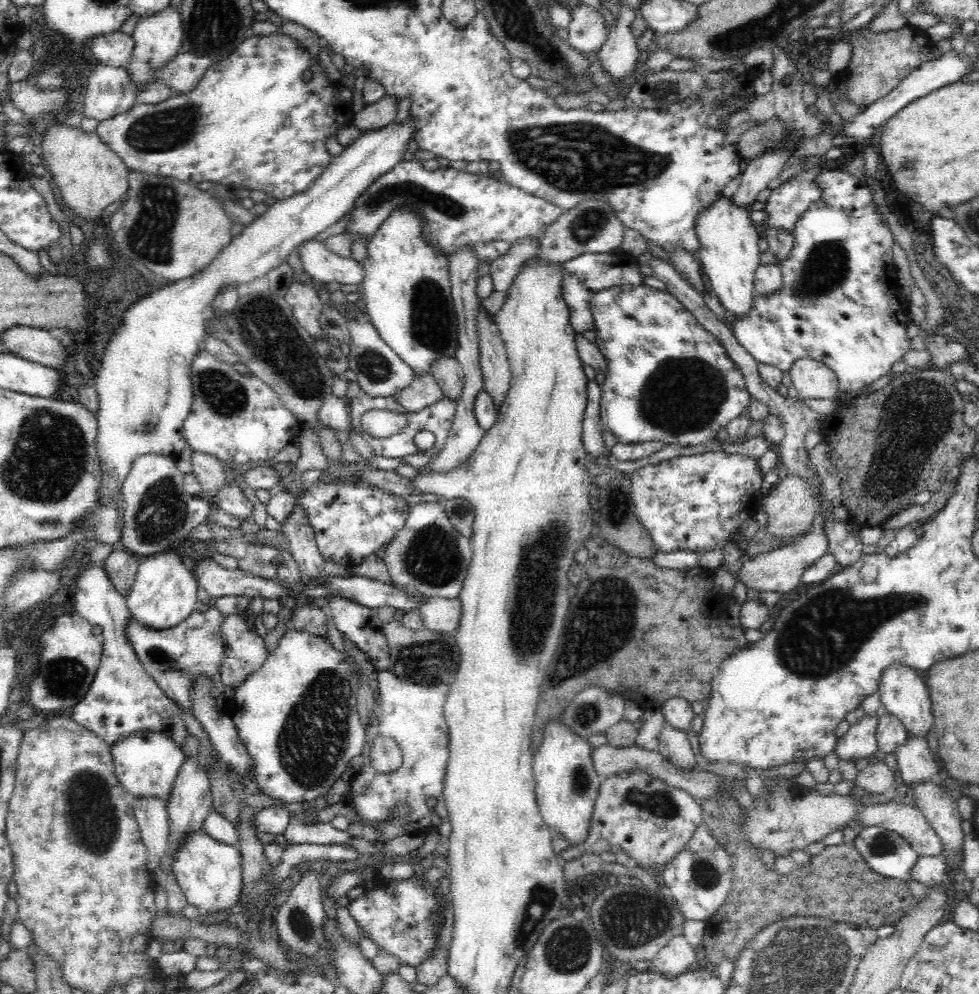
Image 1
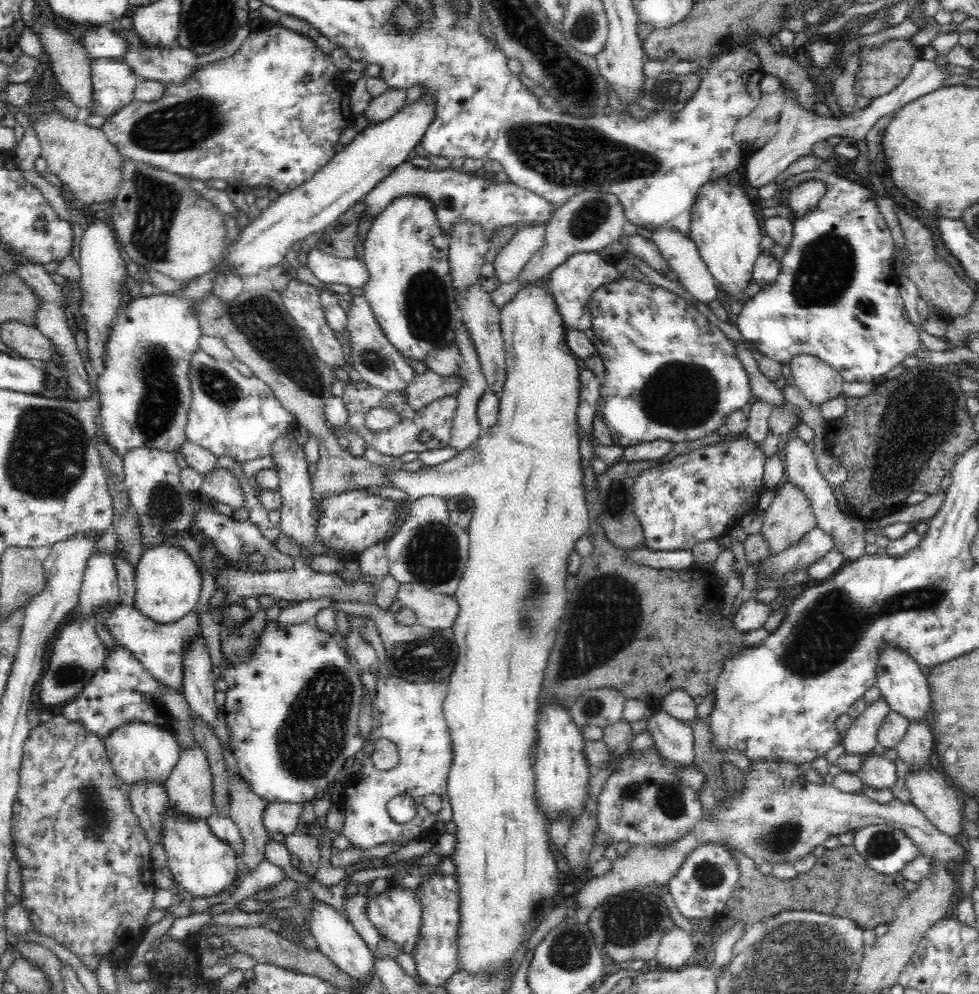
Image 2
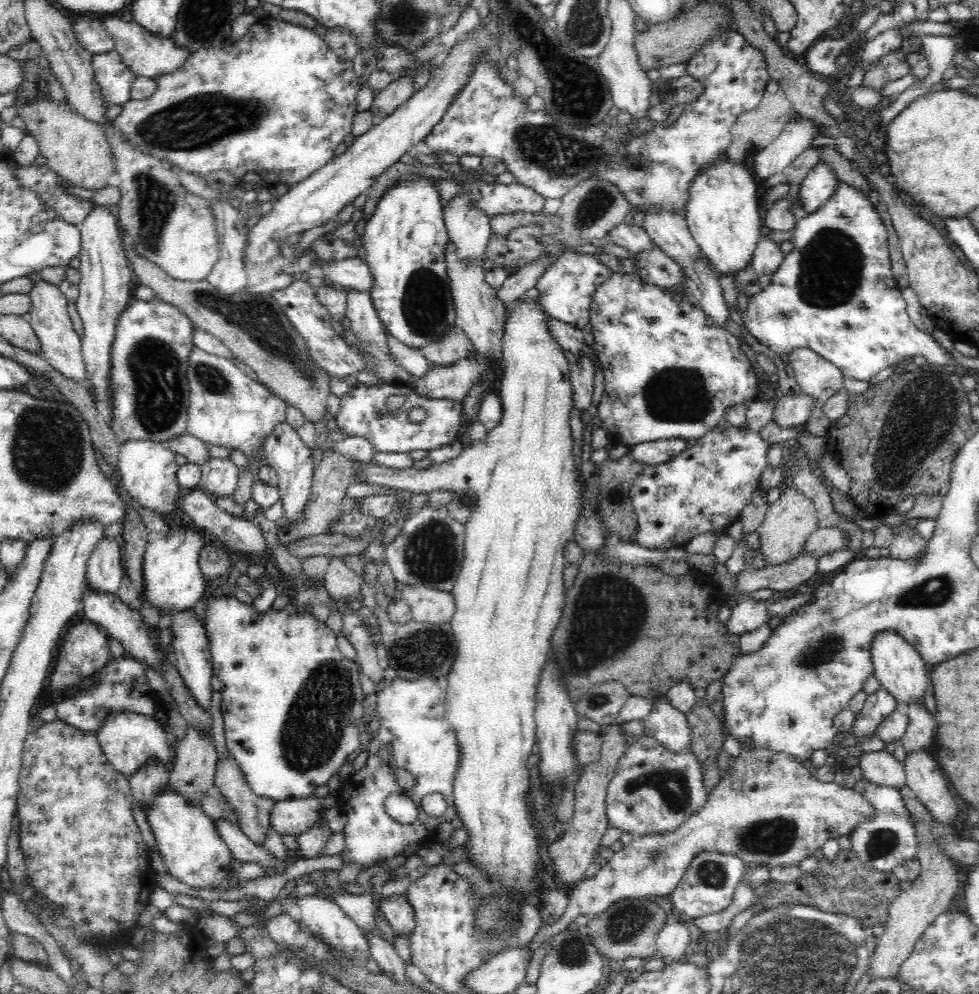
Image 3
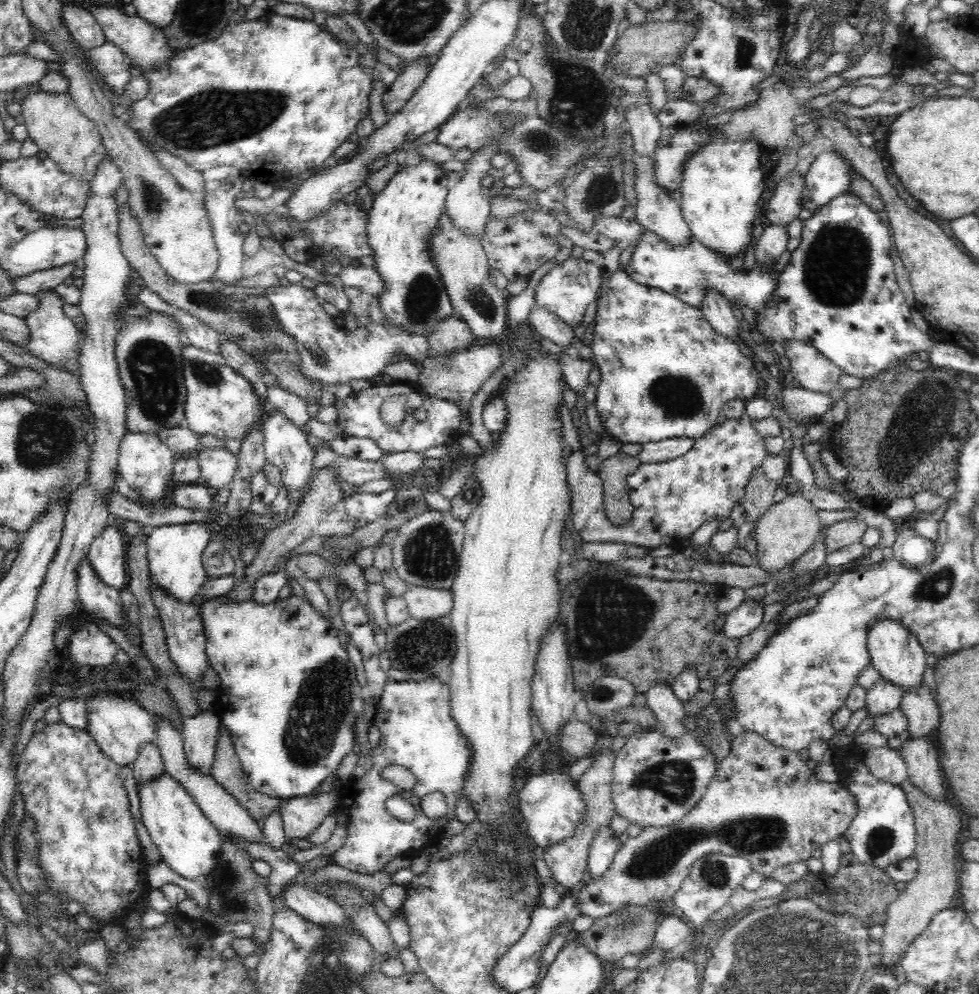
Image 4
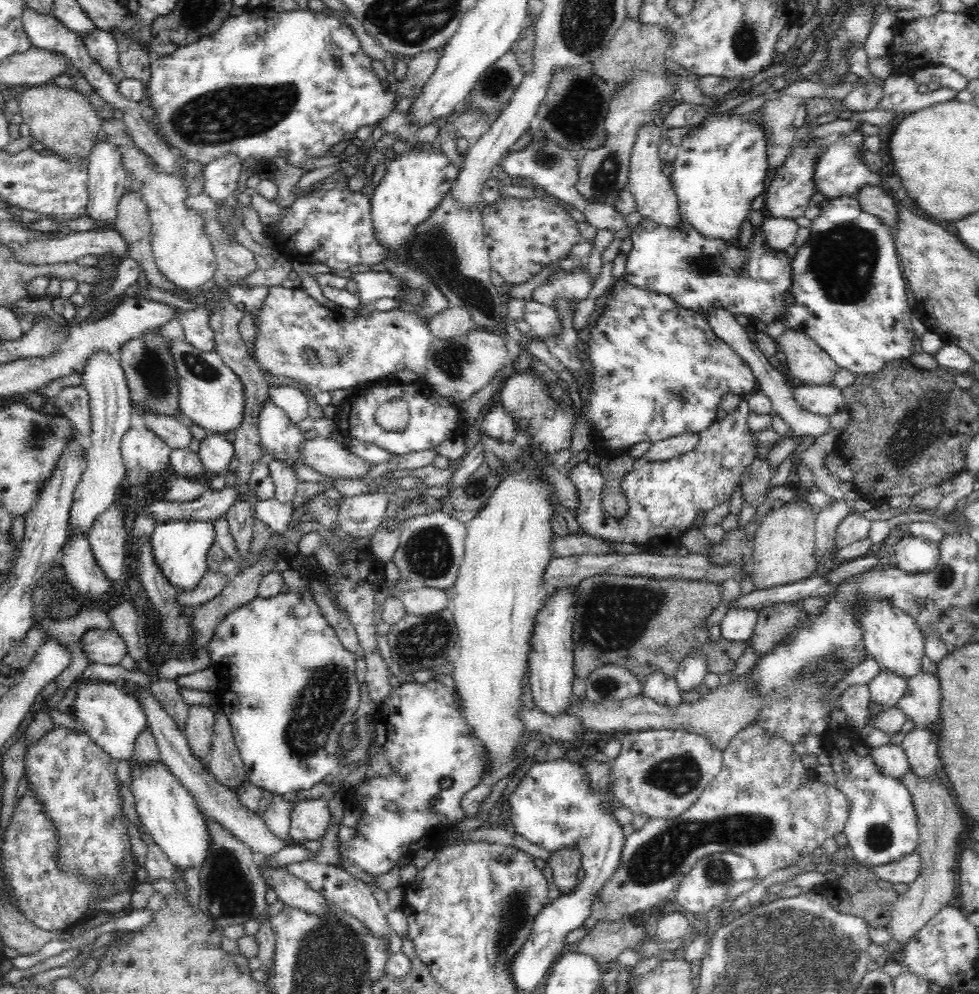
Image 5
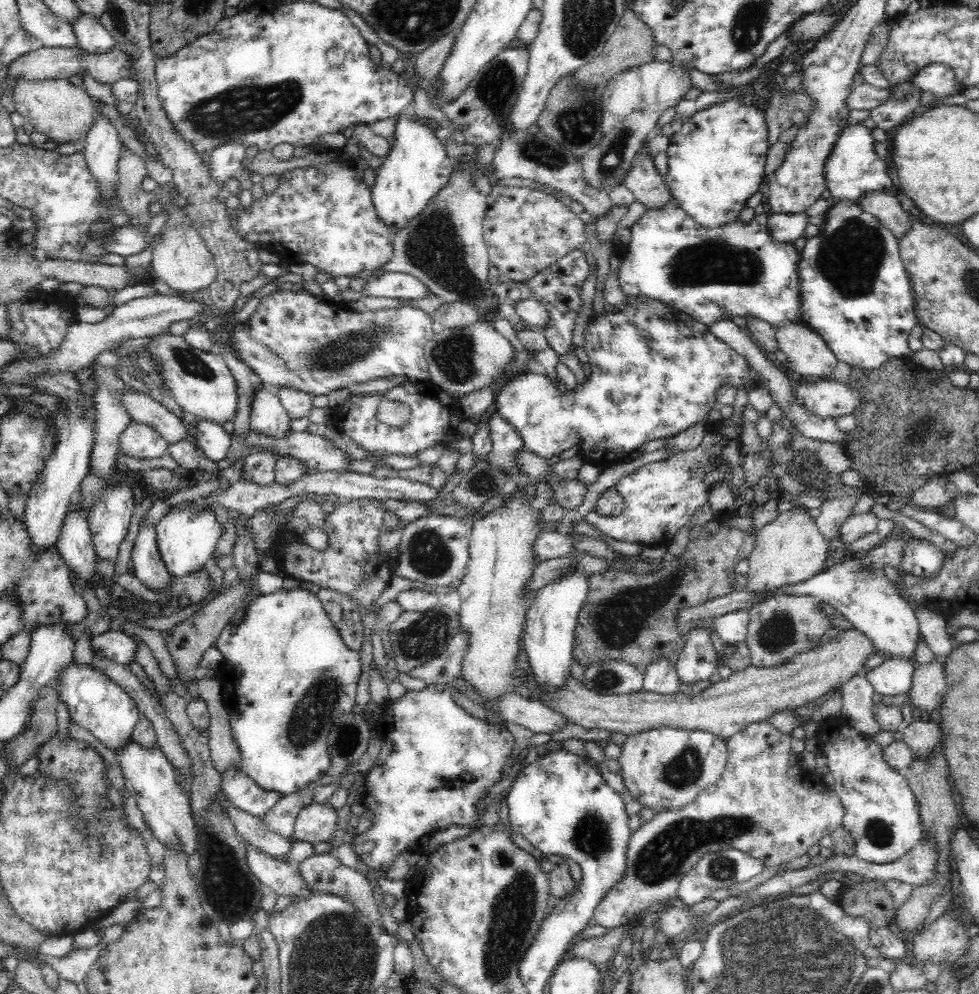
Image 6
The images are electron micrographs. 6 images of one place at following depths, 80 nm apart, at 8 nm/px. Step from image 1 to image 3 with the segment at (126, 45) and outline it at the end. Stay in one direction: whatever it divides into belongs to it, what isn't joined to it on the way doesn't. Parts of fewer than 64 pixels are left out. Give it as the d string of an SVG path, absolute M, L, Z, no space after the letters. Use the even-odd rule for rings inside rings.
M78 17L73 23L77 41L93 55L106 54L115 50L115 39L112 38L98 19Z

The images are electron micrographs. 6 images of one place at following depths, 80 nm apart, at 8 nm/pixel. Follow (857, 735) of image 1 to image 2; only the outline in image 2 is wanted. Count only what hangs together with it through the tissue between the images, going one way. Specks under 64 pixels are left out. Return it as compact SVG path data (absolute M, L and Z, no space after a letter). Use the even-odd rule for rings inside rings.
M884 697L868 705L860 716L852 720L850 728L841 737L843 753L846 755L872 754L877 742L877 732L886 714L890 711L889 704Z

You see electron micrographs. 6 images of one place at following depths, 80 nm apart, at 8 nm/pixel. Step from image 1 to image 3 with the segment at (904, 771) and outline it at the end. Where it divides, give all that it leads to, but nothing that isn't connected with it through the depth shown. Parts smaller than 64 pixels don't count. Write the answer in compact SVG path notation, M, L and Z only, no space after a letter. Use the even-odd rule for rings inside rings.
M910 705L906 713L909 716L909 725L901 739L904 751L916 752L932 744L932 738L938 730L935 715L930 714L924 705Z

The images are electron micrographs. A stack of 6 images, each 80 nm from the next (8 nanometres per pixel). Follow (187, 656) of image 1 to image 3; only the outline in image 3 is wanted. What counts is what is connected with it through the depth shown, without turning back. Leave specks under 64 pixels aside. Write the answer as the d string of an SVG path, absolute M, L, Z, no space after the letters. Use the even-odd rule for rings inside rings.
M84 586L83 602L86 618L104 630L108 636L119 640L126 654L160 674L161 666L166 661L170 661L176 667L172 628L168 628L165 624L159 626L158 629L148 627L139 610L126 606L117 595L112 595L112 593L96 592Z

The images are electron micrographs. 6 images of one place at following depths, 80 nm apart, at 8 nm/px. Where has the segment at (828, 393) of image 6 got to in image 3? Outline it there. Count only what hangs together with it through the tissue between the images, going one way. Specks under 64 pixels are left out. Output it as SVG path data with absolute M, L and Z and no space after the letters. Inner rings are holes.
M807 394L800 396L777 395L773 408L773 422L783 430L805 425L815 408L815 400Z

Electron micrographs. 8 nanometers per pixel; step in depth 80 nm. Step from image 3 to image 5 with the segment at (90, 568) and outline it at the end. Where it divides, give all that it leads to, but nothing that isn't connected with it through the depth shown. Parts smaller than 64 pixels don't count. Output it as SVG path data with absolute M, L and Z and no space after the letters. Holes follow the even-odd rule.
M111 506L95 520L88 536L92 555L98 567L111 583L124 580L128 568L124 566L124 557L128 554L124 544L129 544L130 531L124 530L124 510L120 506Z

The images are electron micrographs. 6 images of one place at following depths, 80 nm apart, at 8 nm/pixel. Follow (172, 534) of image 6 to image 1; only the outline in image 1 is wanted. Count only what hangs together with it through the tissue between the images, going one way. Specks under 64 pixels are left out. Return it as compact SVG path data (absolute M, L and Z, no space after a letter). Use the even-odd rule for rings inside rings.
M172 550L166 554L150 554L138 564L133 587L125 597L130 619L154 631L176 628L195 611L197 590L196 579L184 566L180 556L176 556Z

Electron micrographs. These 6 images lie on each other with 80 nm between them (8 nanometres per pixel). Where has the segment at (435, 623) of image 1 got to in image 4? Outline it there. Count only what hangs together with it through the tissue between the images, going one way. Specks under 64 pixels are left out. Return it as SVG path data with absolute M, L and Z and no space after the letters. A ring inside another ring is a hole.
M409 586L403 594L409 616L416 620L438 620L451 616L453 594L451 590Z

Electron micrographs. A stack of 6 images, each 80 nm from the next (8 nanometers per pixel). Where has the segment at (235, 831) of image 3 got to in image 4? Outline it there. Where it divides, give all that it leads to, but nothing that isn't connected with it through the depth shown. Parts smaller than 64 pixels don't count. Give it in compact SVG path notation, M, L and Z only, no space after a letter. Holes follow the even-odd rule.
M232 833L222 835L224 838L228 838L229 842L241 846L251 860L264 860L271 867L271 874L266 879L270 883L268 887L270 887L269 896L271 898L278 895L281 886L286 885L297 876L300 866L289 858L287 850L275 850L266 844L252 843L242 837L236 837Z

